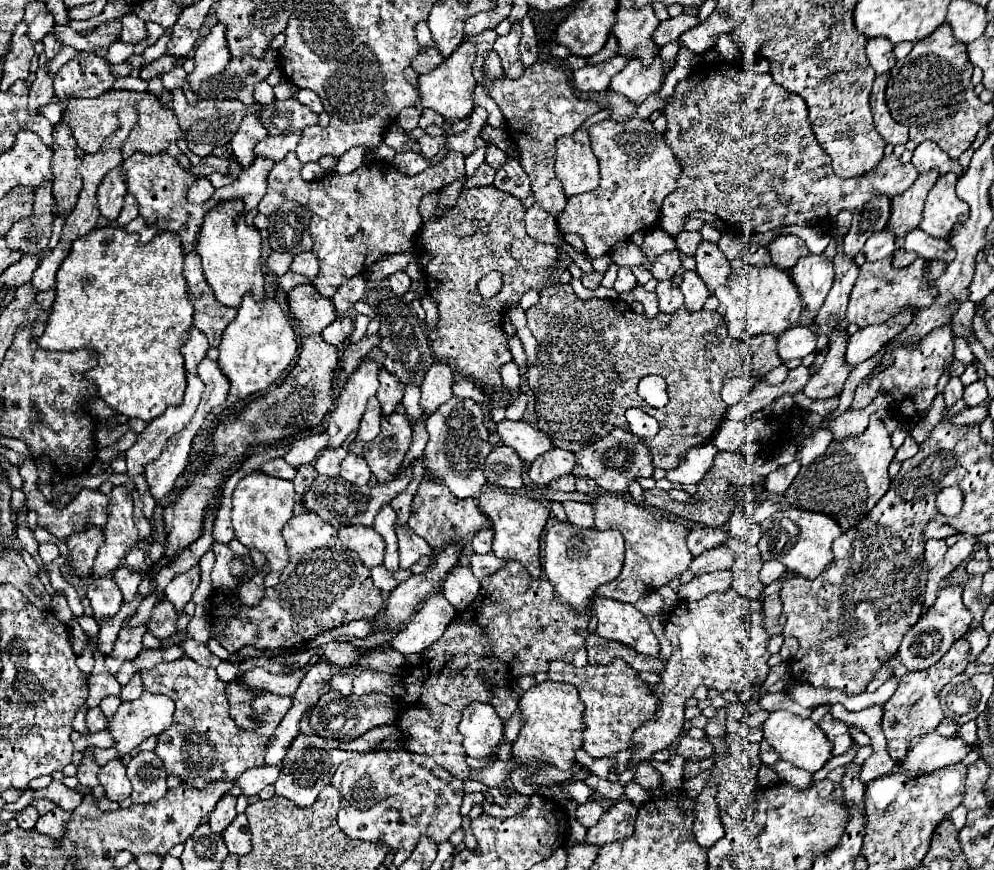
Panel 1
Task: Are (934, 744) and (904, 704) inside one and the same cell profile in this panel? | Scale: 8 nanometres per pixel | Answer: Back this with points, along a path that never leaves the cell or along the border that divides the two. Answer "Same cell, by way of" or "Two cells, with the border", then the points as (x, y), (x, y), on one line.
Two cells, with the border (899, 762), (905, 759), (905, 756), (908, 754), (909, 744), (916, 737), (921, 737), (922, 735), (927, 735), (928, 733), (935, 732)

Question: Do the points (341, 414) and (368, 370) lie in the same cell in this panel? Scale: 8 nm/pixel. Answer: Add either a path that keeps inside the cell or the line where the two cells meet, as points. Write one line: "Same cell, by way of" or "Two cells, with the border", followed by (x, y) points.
Same cell, by way of (352, 395)

